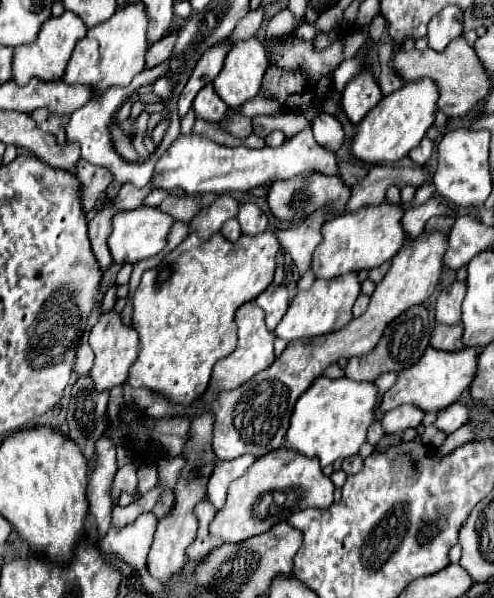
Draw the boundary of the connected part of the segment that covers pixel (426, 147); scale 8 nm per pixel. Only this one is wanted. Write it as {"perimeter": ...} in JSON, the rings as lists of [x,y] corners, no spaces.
{"perimeter":[[[424,137],[424,139],[420,141],[420,145],[410,151],[410,159],[412,159],[414,163],[418,163],[418,165],[424,165],[424,163],[430,159],[432,149],[434,149],[434,143],[432,143],[428,137]]]}

